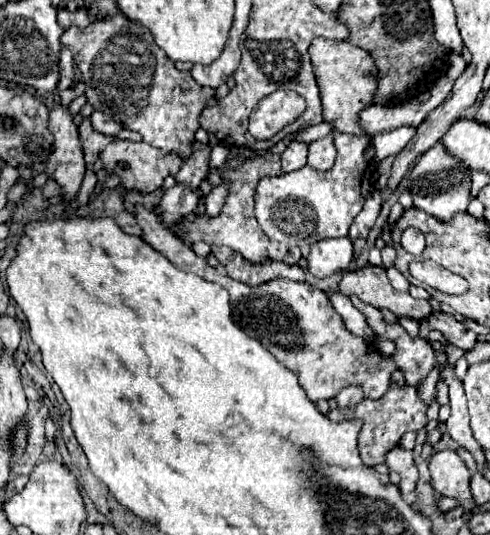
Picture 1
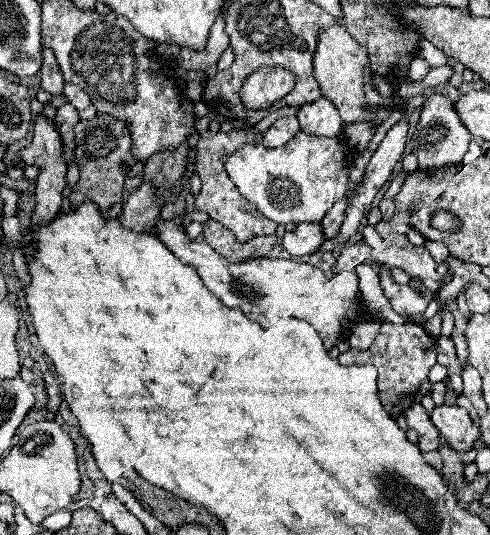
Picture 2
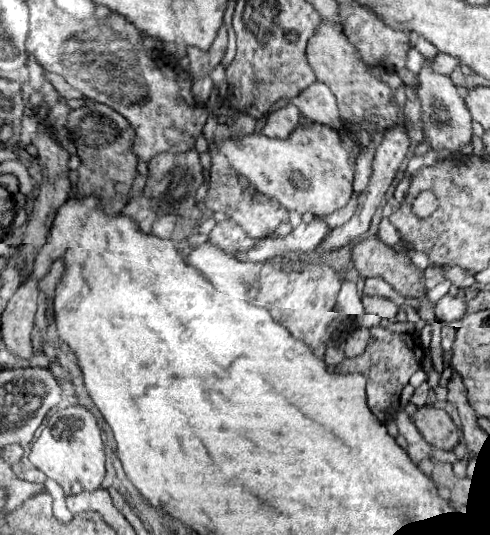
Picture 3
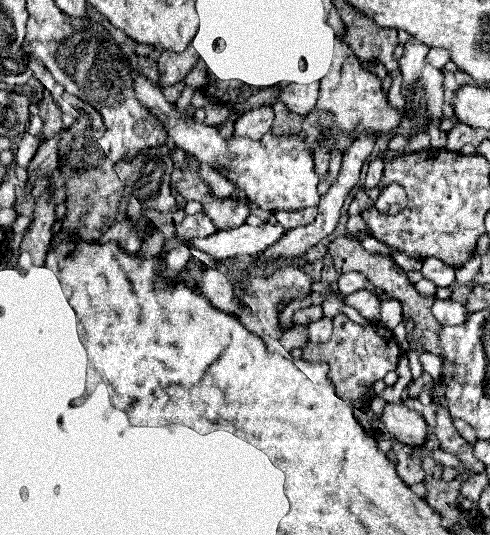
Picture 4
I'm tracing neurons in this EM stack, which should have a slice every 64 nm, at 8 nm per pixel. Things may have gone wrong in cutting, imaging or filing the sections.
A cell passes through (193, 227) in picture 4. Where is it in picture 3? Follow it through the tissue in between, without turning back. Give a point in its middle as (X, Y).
(227, 235)

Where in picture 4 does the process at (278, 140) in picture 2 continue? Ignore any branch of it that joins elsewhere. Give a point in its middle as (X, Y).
(255, 125)

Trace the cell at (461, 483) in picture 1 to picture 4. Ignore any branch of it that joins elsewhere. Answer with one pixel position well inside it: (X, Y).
(406, 425)

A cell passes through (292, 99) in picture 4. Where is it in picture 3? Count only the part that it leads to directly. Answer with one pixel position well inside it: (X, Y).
(320, 106)

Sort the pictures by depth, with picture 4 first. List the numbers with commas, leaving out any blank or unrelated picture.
4, 3, 2, 1

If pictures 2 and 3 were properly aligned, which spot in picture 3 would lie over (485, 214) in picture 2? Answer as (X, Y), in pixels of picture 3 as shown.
(470, 223)

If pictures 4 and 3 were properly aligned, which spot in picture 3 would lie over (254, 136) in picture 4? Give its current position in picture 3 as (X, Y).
(281, 138)

